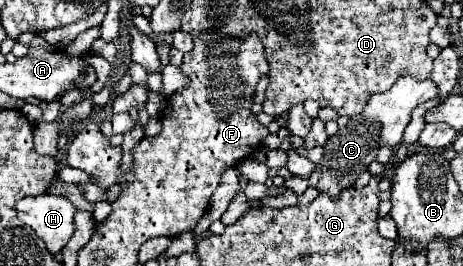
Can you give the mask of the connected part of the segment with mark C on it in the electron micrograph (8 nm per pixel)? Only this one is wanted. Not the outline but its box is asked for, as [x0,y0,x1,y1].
[318,76,438,198]

